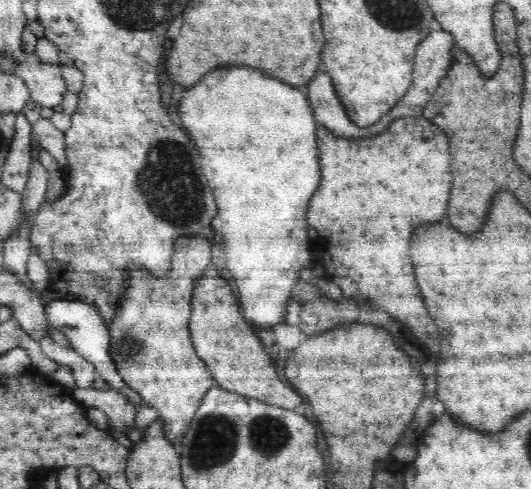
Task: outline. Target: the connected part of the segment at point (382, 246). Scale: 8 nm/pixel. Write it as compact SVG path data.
M405 116L393 122L387 132L375 138L333 138L330 130L317 124L317 144L319 158L321 158L321 184L309 202L306 214L308 225L325 240L325 250L329 254L343 254L331 256L335 262L343 264L339 270L339 287L342 288L344 298L355 300L369 300L375 302L371 308L389 312L395 320L399 320L415 338L433 338L431 342L425 340L423 344L433 344L431 352L439 352L439 342L435 338L437 328L435 322L429 318L421 292L417 290L417 278L411 264L411 234L415 228L441 222L447 214L449 204L449 190L451 190L451 162L447 135L433 122L427 122L423 116Z

